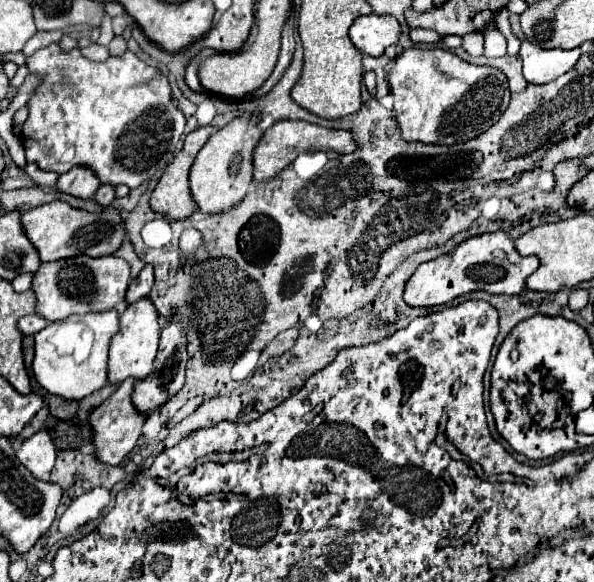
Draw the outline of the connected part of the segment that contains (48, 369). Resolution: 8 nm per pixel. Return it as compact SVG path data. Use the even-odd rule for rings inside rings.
M117 309L103 313L73 315L65 321L53 321L35 335L35 359L33 375L37 383L53 395L69 401L81 401L83 397L105 387L107 381L107 351L113 335L119 331Z

